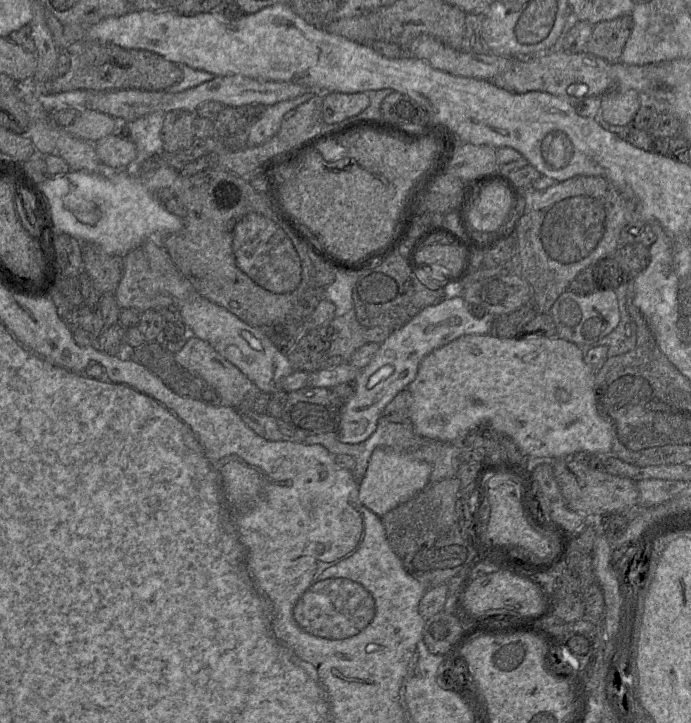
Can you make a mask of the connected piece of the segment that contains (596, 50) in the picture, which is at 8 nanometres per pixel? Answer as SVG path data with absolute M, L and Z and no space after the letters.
M630 14L593 25L586 51L611 63L621 63L620 57L631 34Z

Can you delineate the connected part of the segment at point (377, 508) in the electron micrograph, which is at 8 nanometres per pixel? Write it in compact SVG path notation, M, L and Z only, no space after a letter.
M379 446L373 451L367 471L359 484L359 500L364 507L382 517L424 490L430 483L431 470L427 462L408 458L391 448Z

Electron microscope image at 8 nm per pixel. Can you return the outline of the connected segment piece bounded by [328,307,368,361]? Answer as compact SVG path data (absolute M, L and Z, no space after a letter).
M354 307L343 316L336 316L332 322L333 335L329 341L328 357L341 356L349 361L353 353L363 346L364 328L357 320Z

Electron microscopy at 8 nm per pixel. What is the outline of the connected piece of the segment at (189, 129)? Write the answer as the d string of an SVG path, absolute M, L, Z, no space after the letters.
M170 111L165 114L161 129L163 149L167 153L176 153L189 148L196 137L193 131L195 113Z

